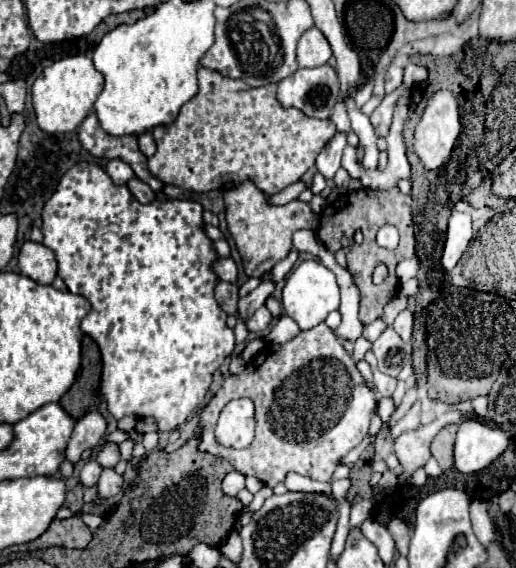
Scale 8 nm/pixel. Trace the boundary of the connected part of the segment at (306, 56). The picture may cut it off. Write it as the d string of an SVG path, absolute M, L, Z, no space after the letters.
M316 27L308 29L302 39L298 41L298 65L300 67L320 67L324 63L328 63L328 59L332 57L332 49L328 39L322 35L322 31L318 31Z

